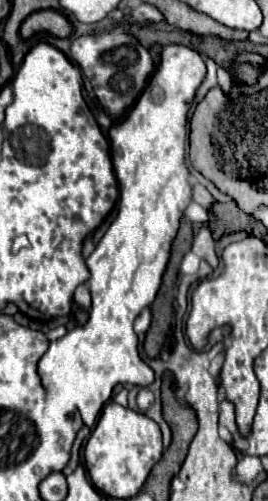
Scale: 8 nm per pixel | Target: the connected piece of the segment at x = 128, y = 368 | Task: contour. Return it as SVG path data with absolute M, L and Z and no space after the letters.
M181 44L163 46L161 64L153 72L141 98L125 114L125 118L121 118L121 122L113 122L113 126L109 128L111 160L119 188L118 214L101 242L97 244L95 252L87 258L87 266L91 272L89 290L93 306L89 310L87 322L71 330L59 342L51 342L49 350L37 364L37 372L45 390L49 394L59 392L73 398L87 426L95 424L103 404L111 398L111 390L115 388L115 384L149 386L155 380L151 366L139 356L139 338L133 332L133 322L141 314L141 310L151 306L151 302L155 300L163 272L169 262L171 242L179 230L179 220L191 202L190 172L185 164L189 138L187 112L205 74L205 62L199 52Z

